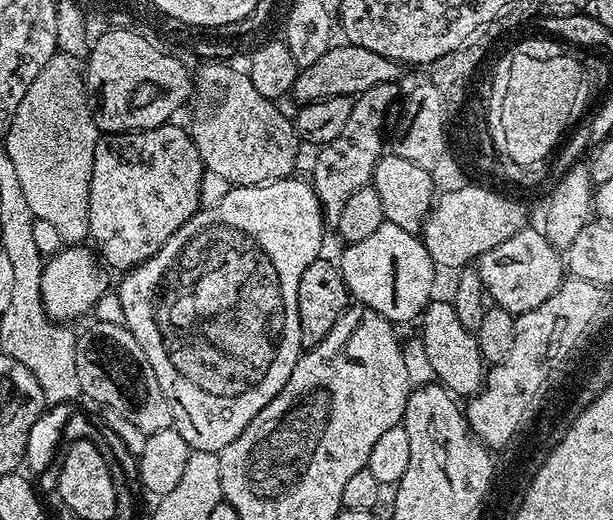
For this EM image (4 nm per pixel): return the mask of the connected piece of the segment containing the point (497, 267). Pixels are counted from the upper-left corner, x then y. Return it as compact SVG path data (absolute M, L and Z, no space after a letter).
M525 226L518 234L506 238L506 242L494 246L494 250L486 250L478 261L478 271L487 299L517 317L534 310L534 306L542 306L546 298L558 291L566 278L566 260L561 249L544 237L543 231L535 232L532 226Z

